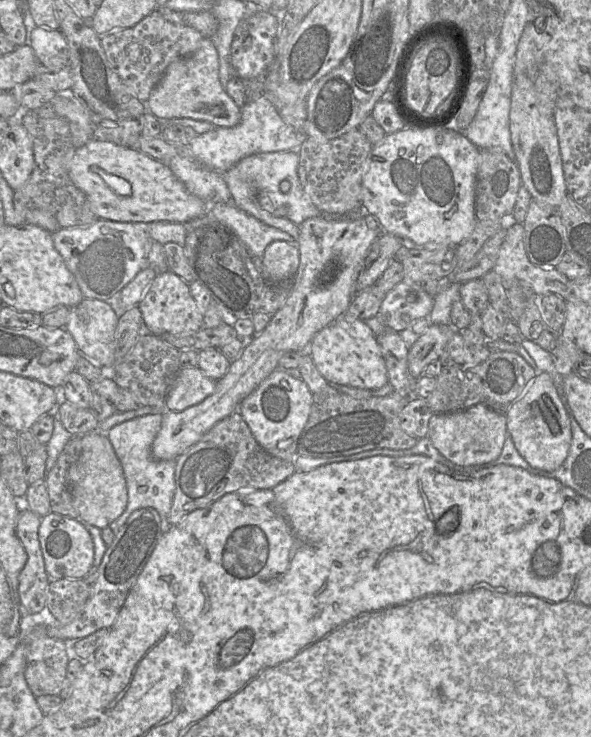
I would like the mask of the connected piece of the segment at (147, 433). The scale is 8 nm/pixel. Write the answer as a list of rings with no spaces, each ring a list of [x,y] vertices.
[[[163,414],[145,415],[117,424],[106,432],[122,466],[128,491],[125,511],[109,525],[114,534],[124,525],[131,513],[140,508],[157,510],[162,521],[162,532],[167,529],[175,489],[176,460],[158,460],[152,454],[152,444],[161,428],[162,419]]]

